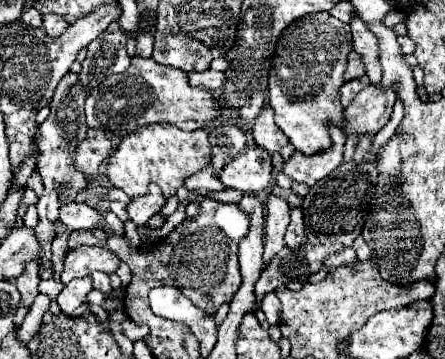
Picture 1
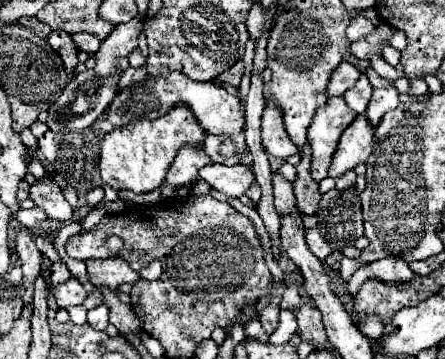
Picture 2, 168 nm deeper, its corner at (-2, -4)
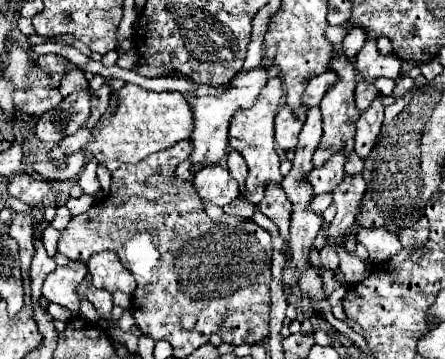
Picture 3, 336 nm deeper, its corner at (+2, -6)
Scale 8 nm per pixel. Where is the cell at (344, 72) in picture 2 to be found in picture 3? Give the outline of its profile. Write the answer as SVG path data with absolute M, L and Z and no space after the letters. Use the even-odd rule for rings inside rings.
M326 70L324 74L312 78L310 84L308 84L308 88L304 90L304 104L308 108L318 106L320 100L322 100L322 96L324 96L324 92L328 88L332 88L332 84L336 84L336 82L338 82L338 74L334 70Z

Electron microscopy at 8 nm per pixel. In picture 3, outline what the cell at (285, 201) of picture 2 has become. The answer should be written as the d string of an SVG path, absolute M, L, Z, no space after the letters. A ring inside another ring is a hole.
M272 78L264 90L260 92L260 98L256 100L256 106L248 108L248 110L240 110L240 114L236 114L236 118L232 118L230 122L230 134L228 134L228 144L232 150L240 152L248 164L248 178L246 178L246 200L252 204L258 204L264 194L266 194L266 186L278 184L282 182L282 174L278 170L280 166L280 158L276 154L276 146L274 146L274 116L278 112L278 104L282 98L282 82L280 78Z

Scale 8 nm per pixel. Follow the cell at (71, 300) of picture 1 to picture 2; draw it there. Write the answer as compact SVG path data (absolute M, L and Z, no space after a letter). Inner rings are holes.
M70 278L62 284L58 284L54 288L54 298L58 302L60 308L66 308L66 306L76 306L76 304L82 304L82 300L86 298L86 290L84 286L76 280L76 278Z

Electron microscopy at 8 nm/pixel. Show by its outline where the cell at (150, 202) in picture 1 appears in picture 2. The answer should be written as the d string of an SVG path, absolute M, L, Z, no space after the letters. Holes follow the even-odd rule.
M184 146L174 158L172 168L166 174L166 182L162 184L162 198L174 196L176 188L188 184L190 180L198 180L198 170L206 164L212 164L210 156L202 146Z

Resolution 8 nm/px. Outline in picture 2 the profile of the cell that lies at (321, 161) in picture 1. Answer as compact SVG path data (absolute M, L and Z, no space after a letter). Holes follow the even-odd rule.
M328 98L326 106L316 110L316 116L308 128L308 142L312 146L312 178L324 180L328 174L328 162L332 162L332 154L336 152L338 140L342 132L356 120L356 112L352 112L344 98Z

